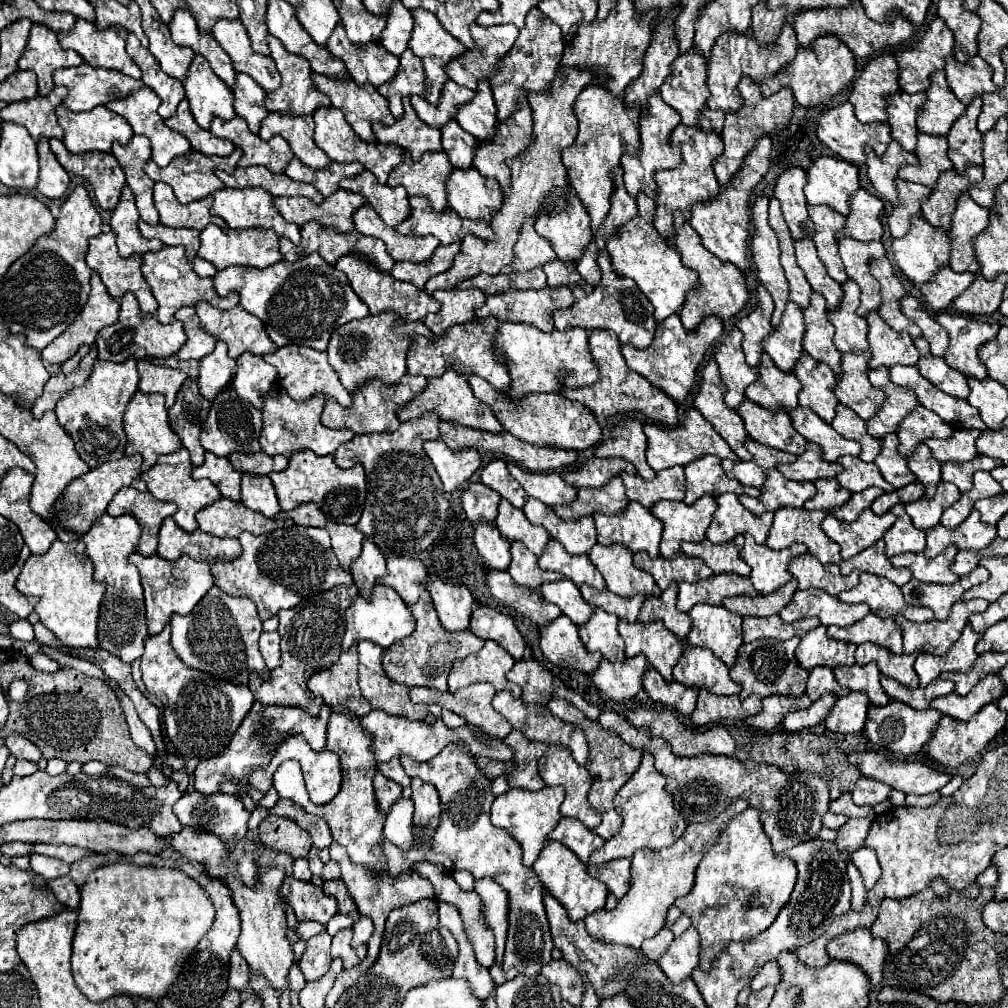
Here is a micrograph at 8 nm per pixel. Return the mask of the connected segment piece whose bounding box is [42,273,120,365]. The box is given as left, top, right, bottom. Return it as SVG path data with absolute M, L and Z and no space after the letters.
M94 273L88 303L84 305L82 313L74 319L74 323L64 331L64 335L56 337L42 351L42 361L62 365L82 345L94 345L98 331L102 327L116 323L118 309L120 309L120 303L114 297L110 297L110 293L106 291L104 283L98 277L98 273Z

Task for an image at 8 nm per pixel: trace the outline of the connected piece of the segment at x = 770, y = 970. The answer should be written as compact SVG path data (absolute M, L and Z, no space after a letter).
M770 961L762 967L762 971L752 979L750 983L750 989L752 991L760 991L762 987L766 985L778 985L780 983L780 969L778 969L778 963L776 961Z

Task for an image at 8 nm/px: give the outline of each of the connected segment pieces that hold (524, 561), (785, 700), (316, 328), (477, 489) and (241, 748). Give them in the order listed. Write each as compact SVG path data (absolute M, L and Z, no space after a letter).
M512 543L510 551L512 551L512 563L508 573L512 575L516 585L526 589L538 589L544 583L554 583L562 579L560 573L542 571L538 567L538 557L532 551L528 551L522 543Z
M772 695L762 699L762 711L758 715L752 715L746 719L746 725L756 727L756 729L764 729L764 731L772 731L778 723L782 723L784 715L788 711L798 711L804 707L810 707L812 701L808 695L800 695L800 697L782 697L782 695Z
M318 253L294 263L280 261L266 269L228 267L214 277L214 289L220 297L236 291L240 295L240 305L264 323L268 337L278 347L296 343L326 351L328 339L336 327L368 315L368 307L356 297L346 275L328 265Z
M472 483L468 489L462 491L462 507L470 523L478 523L478 521L494 523L500 499L502 497L496 491L492 491L482 483Z
M254 703L252 709L248 711L248 715L244 717L242 725L234 733L230 745L220 755L216 755L214 759L206 759L196 767L196 771L194 771L196 791L210 795L210 793L220 791L220 785L224 781L248 783L250 773L256 767L266 767L272 761L270 757L274 755L276 747L292 735L302 735L314 751L322 751L324 745L326 745L326 725L328 725L330 713L332 711L330 711L328 705L322 705L320 715L312 717L308 711L296 709L296 707L276 707L276 705Z

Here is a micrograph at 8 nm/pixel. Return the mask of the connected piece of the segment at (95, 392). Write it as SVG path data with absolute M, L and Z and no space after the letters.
M128 359L124 363L114 361L96 361L90 379L84 387L76 387L56 403L56 417L60 425L68 431L68 435L76 443L78 455L90 465L102 465L112 459L124 457L124 407L128 399L136 393L140 383L140 375L136 369L136 359Z

